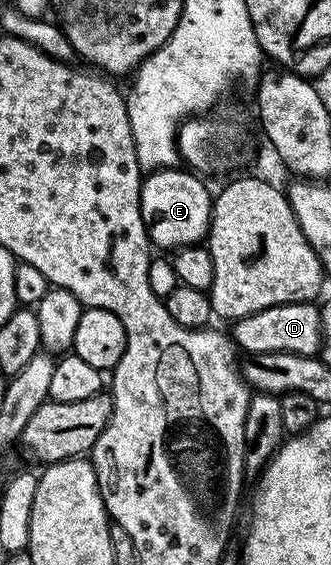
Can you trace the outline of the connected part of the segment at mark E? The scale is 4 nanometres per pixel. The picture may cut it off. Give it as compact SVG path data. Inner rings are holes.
M187 168L153 170L144 177L141 188L141 220L145 224L152 247L159 249L160 246L161 249L167 250L163 252L174 252L180 246L193 246L206 239L207 231L211 228L213 194L212 191L207 191L206 184L198 177L202 178Z

